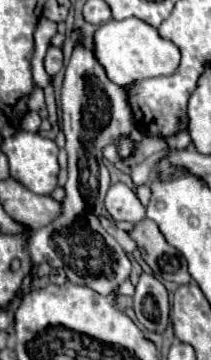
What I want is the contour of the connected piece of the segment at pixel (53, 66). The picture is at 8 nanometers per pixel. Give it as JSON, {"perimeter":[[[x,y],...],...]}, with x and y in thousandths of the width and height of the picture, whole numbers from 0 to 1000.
{"perimeter":[[[265,128],[227,133],[218,161],[209,161],[209,189],[237,211],[256,211],[294,189],[294,139],[284,133],[265,133]]]}

